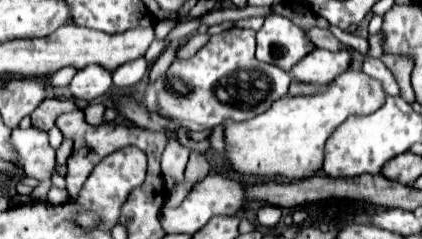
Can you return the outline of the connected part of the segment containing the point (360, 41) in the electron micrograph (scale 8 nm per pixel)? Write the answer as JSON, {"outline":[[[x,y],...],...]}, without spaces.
{"outline":[[[330,25],[330,32],[336,36],[342,43],[352,46],[355,50],[358,50],[364,56],[367,56],[368,53],[368,40],[366,38],[348,33],[347,31],[341,31],[340,28]]]}

